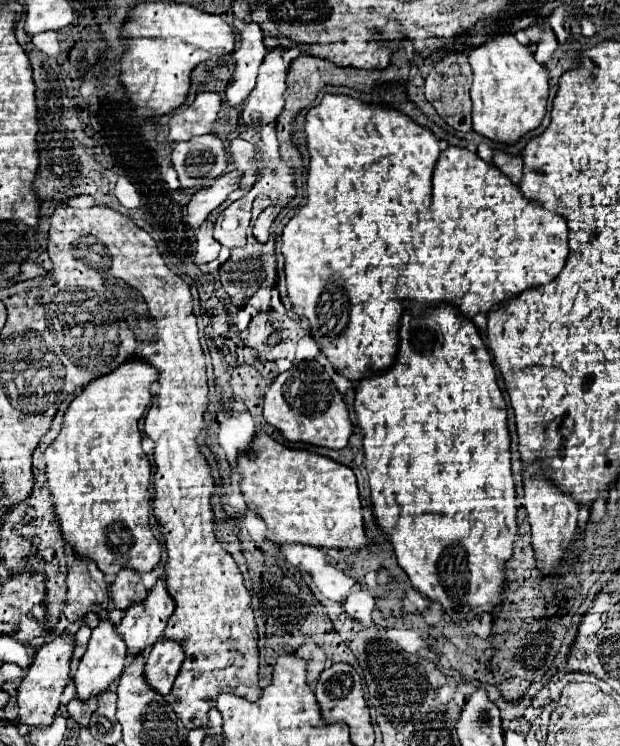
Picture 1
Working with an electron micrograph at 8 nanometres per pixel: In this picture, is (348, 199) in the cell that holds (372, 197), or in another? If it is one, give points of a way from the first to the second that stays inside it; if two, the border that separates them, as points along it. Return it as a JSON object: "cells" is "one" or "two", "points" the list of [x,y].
{"cells":"one","points":[[360,197]]}

